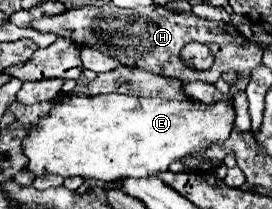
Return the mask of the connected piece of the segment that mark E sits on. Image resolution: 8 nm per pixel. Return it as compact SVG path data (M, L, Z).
M77 92L69 98L63 98L61 102L55 102L55 108L41 118L35 128L31 128L27 140L23 140L23 148L29 158L27 168L37 176L49 172L63 178L81 176L85 180L103 182L115 182L125 176L145 178L169 170L173 162L183 160L185 156L205 154L205 150L213 144L223 144L235 126L235 116L235 108L225 100L203 104L195 98L175 102L163 98L139 98L123 94L91 96L87 92Z

